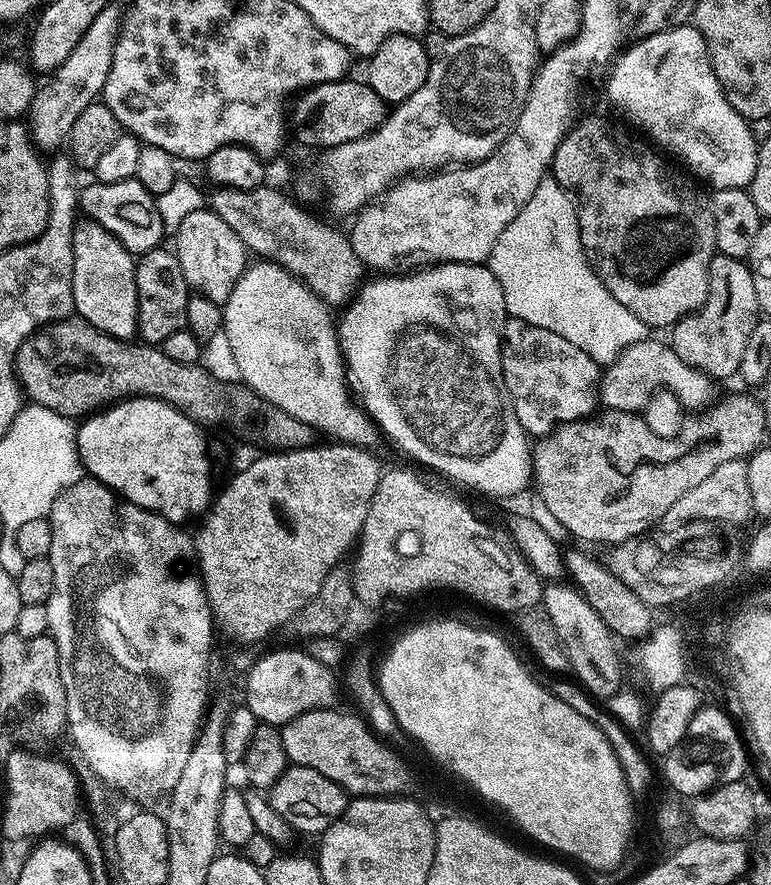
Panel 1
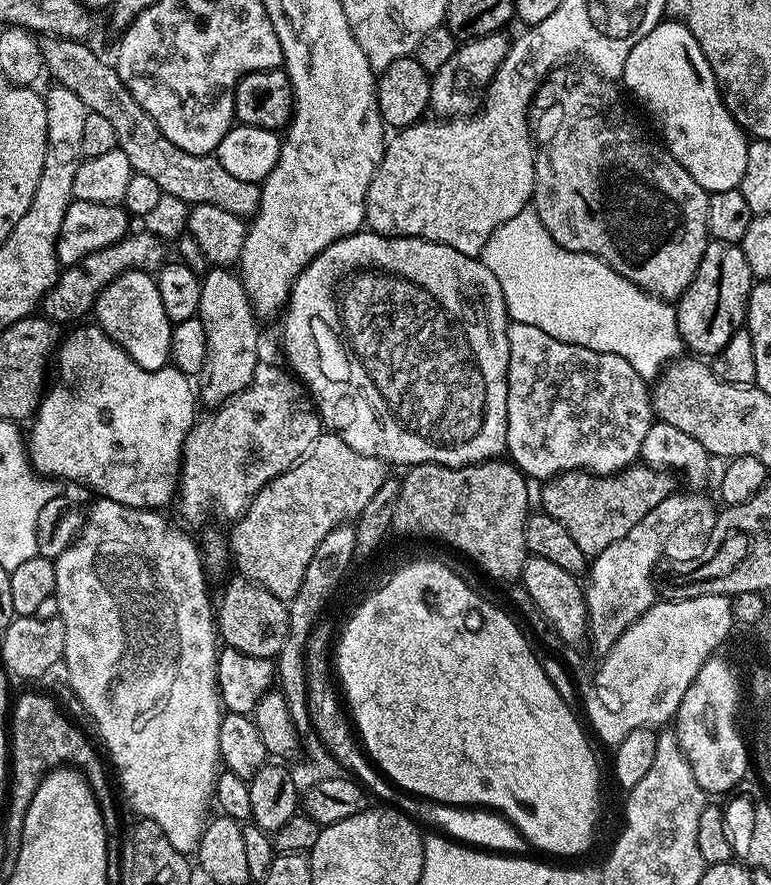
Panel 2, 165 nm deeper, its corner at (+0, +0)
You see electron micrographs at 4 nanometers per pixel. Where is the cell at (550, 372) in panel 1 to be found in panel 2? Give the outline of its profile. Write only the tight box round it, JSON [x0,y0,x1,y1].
[506,323,653,482]

